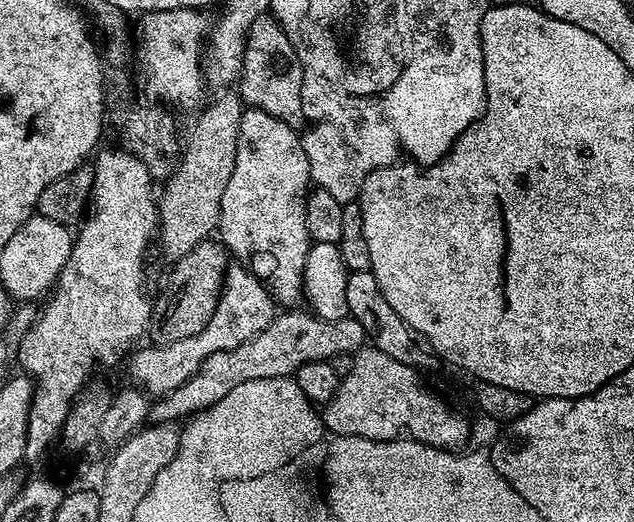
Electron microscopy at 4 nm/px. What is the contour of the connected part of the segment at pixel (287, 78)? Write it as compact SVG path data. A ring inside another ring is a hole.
M265 14L254 18L254 26L248 31L248 44L244 48L244 68L238 81L238 95L245 105L261 108L271 116L289 117L289 112L301 111L300 91L304 85L304 66L300 63L296 48L292 41L281 35L282 29L276 22L276 17Z

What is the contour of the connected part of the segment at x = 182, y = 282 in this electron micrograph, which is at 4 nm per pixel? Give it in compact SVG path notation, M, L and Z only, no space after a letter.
M205 242L197 245L188 254L171 265L172 273L168 276L168 309L164 312L164 321L160 324L161 345L176 344L182 338L194 338L210 322L214 310L220 301L220 294L224 290L224 275L230 267L230 256L223 243Z

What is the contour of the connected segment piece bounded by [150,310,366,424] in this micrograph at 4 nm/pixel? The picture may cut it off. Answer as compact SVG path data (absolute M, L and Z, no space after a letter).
M281 311L270 322L270 326L266 326L262 334L250 338L250 342L242 342L242 346L234 350L224 350L206 358L206 362L185 384L178 386L178 390L159 397L151 405L151 419L157 424L183 421L197 412L205 412L226 398L234 386L242 386L242 382L269 380L279 376L292 378L299 368L306 366L306 362L331 362L334 354L355 354L365 347L366 337L362 326L351 316L343 316L341 320L321 320L311 311L300 311Z

